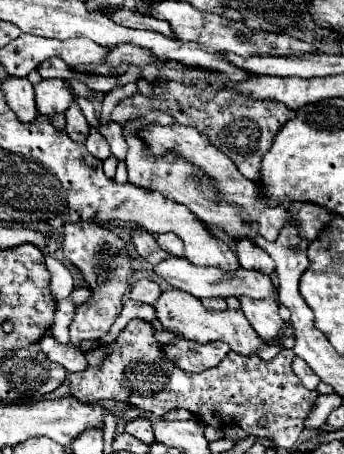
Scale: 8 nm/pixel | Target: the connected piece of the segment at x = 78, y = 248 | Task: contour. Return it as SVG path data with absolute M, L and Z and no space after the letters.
M78 222L64 226L64 256L82 270L92 296L86 304L76 308L74 322L70 326L70 342L80 346L82 340L98 340L108 334L110 326L116 322L122 310L122 300L126 290L130 288L130 254L128 244L120 240L110 230L94 224L94 222Z

